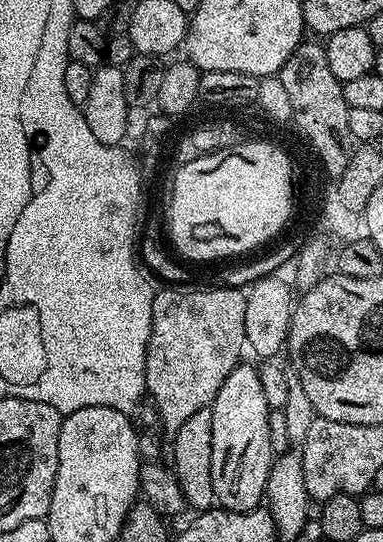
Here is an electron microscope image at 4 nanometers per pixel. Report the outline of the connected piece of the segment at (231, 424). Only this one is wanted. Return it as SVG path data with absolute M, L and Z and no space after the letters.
M237 365L223 380L211 407L211 484L216 505L222 510L247 512L262 505L267 476L275 457L268 431L270 407L263 396L257 366Z

